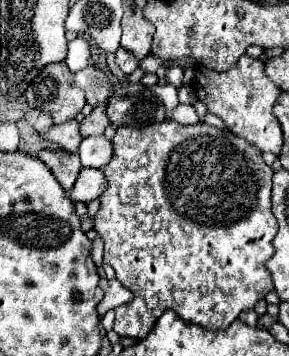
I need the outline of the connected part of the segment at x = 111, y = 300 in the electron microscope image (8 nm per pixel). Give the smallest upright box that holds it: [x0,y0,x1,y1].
[98,279,132,317]

